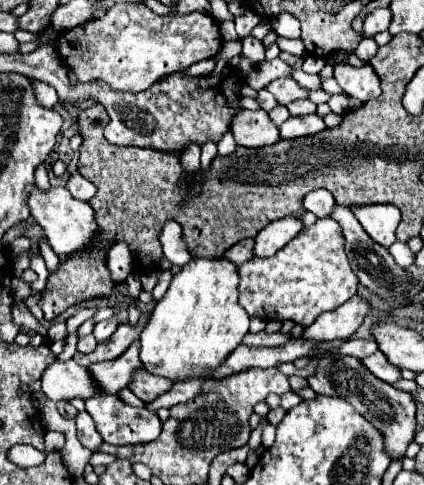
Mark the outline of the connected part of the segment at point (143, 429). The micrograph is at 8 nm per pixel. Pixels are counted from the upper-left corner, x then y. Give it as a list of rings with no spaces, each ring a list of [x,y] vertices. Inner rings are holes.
[[[95,395],[85,401],[87,413],[93,417],[97,431],[101,433],[105,443],[111,445],[137,445],[137,443],[149,443],[155,441],[161,433],[161,419],[155,411],[149,407],[135,409],[127,403],[123,403],[117,395]]]

